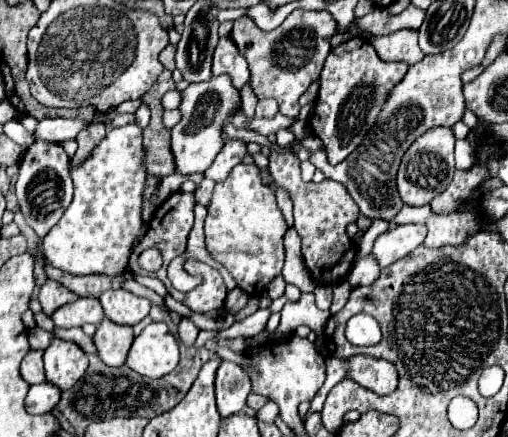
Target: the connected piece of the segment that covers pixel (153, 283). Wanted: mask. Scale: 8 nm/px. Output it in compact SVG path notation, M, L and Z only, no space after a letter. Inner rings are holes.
M126 264L126 272L130 272L132 274L132 278L138 282L138 284L142 284L142 286L146 286L146 288L150 288L150 290L154 290L156 294L160 294L160 296L165 297L168 292L166 292L166 288L164 288L164 284L158 280L158 278L154 278L154 276L140 276L140 274L134 274L132 270L130 270L130 266Z

